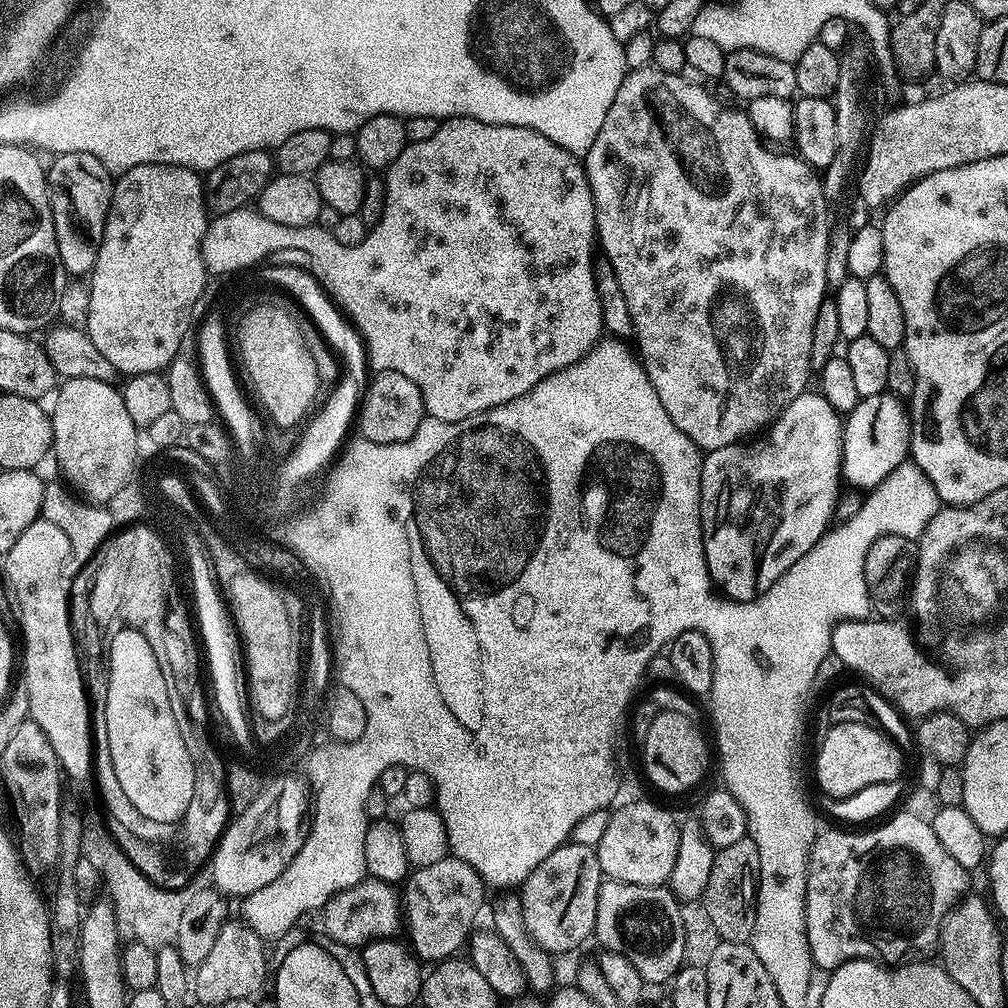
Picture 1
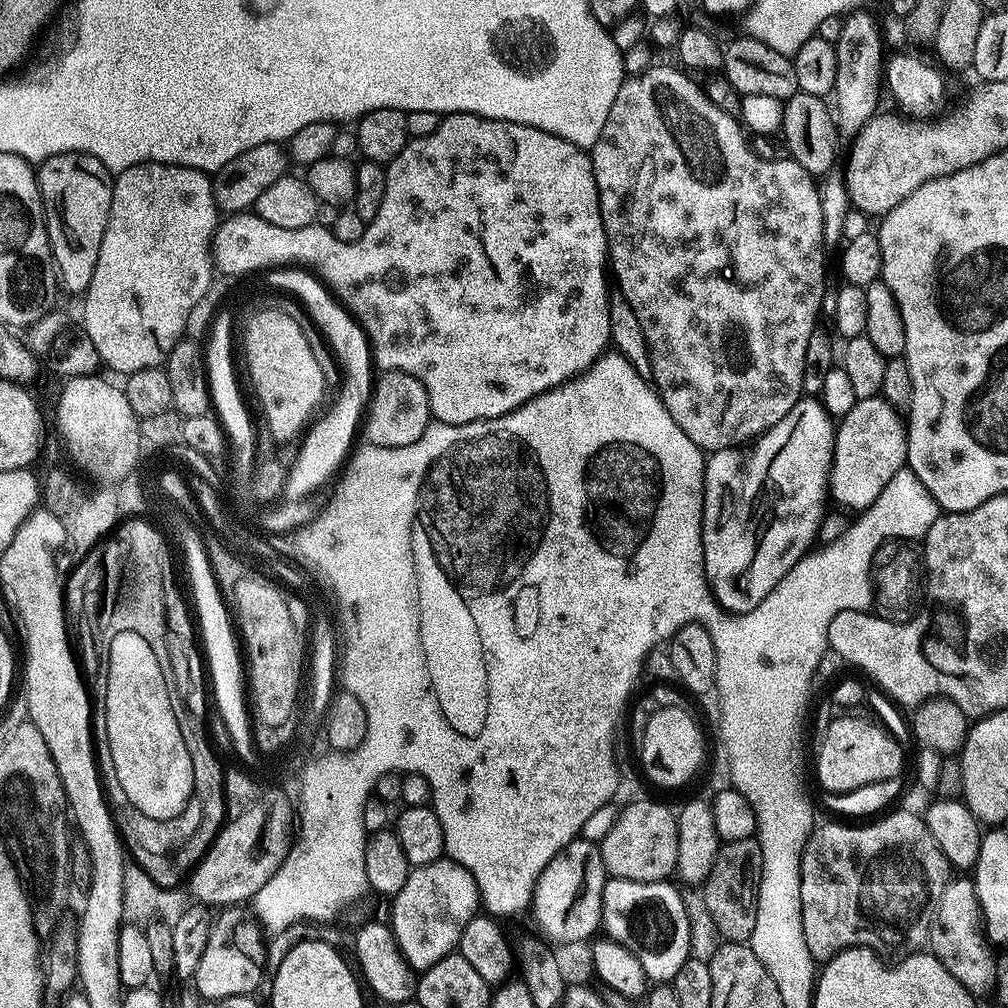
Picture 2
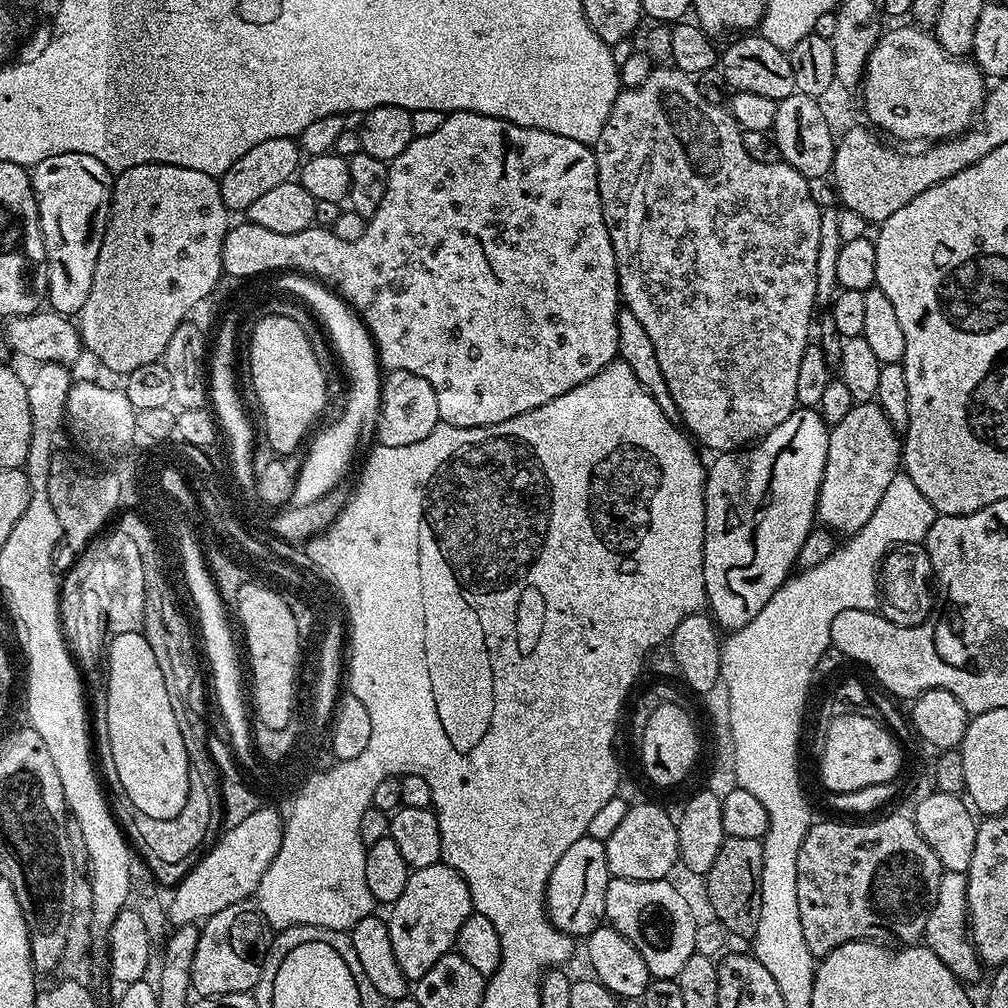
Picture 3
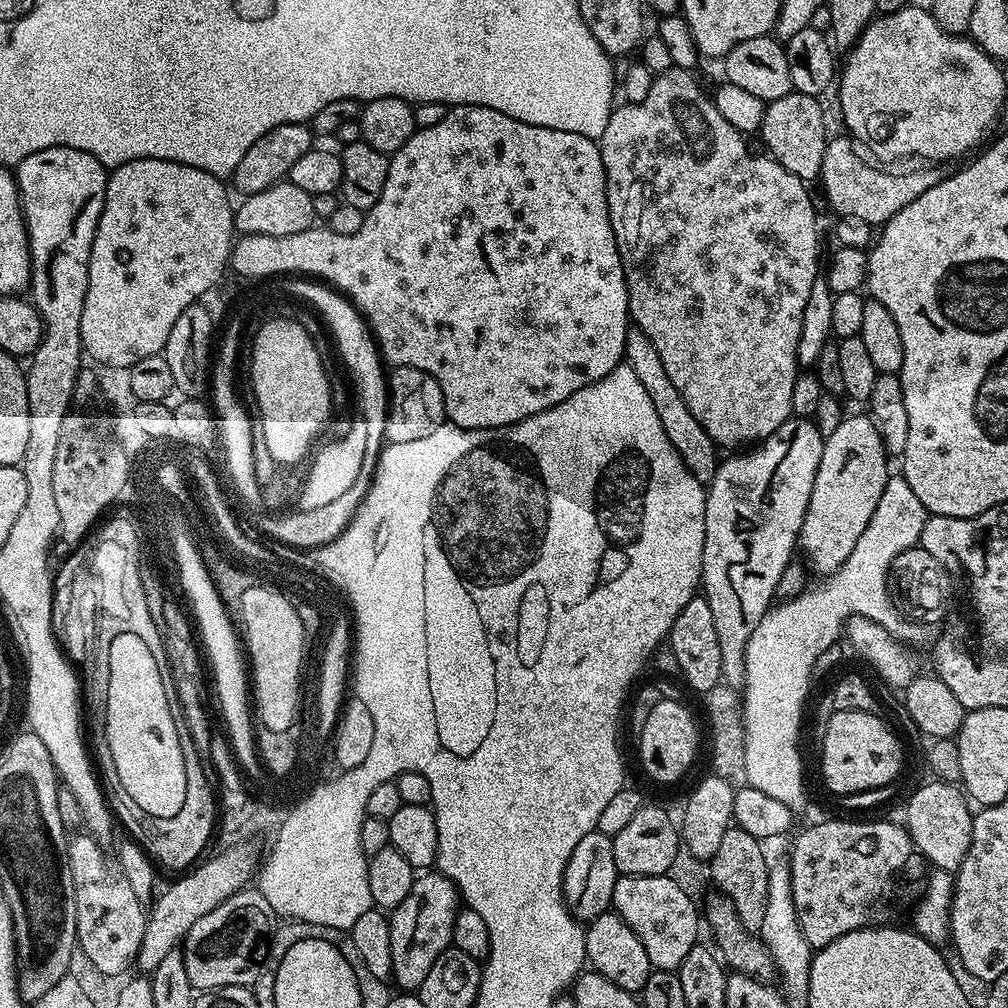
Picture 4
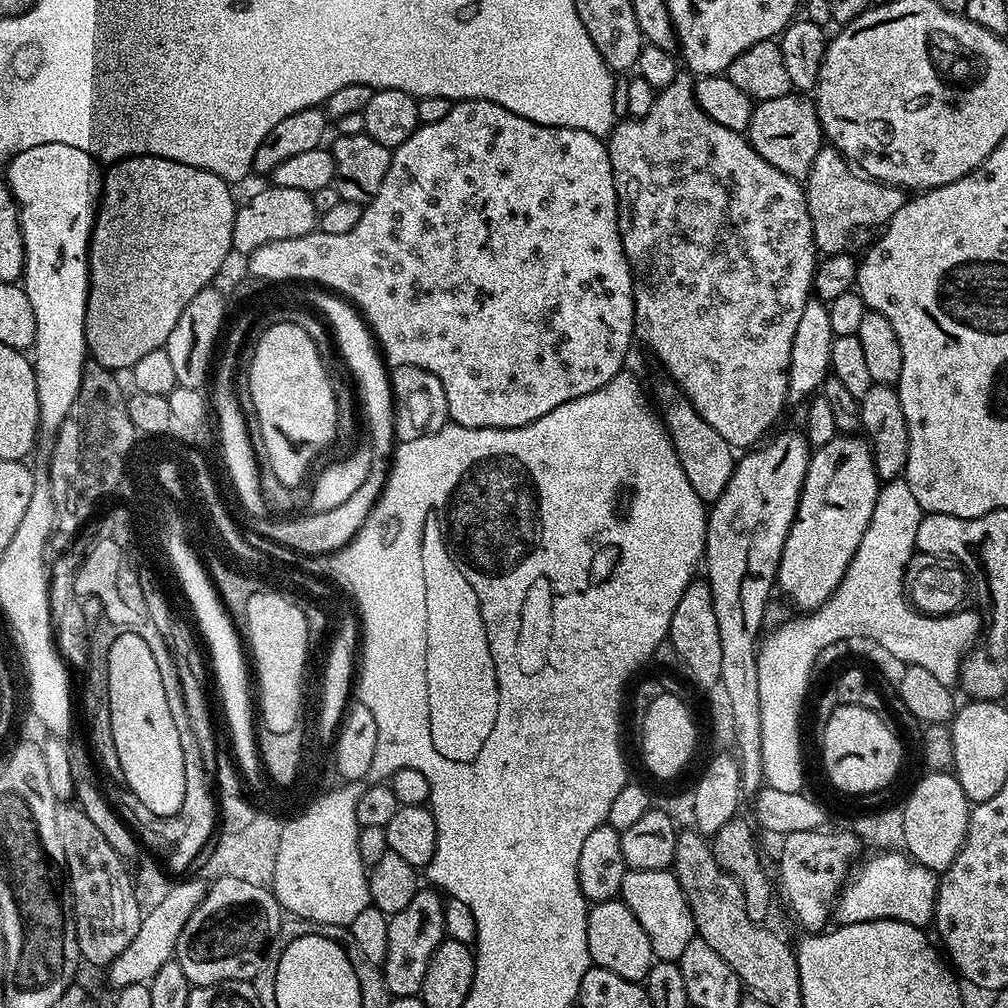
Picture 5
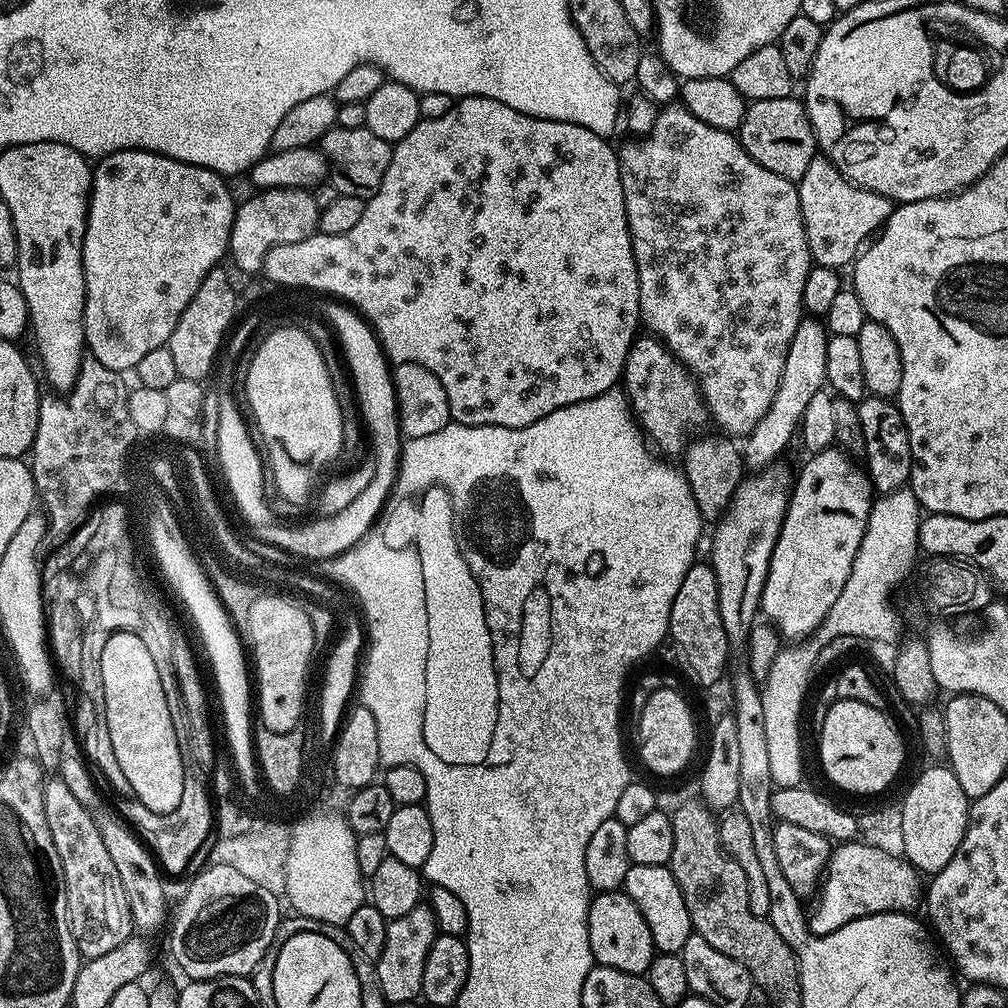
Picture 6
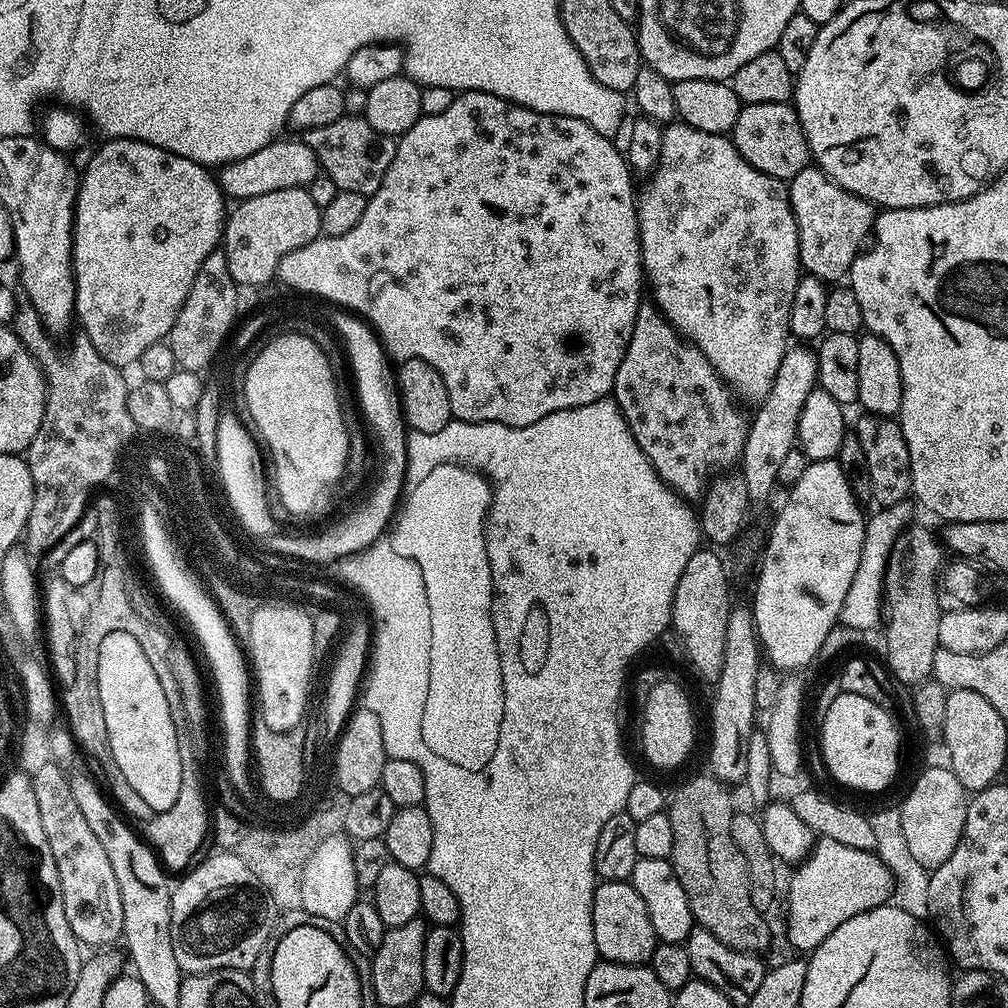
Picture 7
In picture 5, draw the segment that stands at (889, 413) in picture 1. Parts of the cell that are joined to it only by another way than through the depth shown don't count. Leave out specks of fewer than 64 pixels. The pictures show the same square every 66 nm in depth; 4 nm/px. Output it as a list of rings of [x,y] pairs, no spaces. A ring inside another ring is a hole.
[[[838,434],[811,453],[796,517],[786,546],[782,546],[776,575],[779,591],[784,591],[800,610],[822,606],[842,582],[858,550],[858,542],[862,542],[862,534],[870,526],[881,487],[871,447],[859,435]]]

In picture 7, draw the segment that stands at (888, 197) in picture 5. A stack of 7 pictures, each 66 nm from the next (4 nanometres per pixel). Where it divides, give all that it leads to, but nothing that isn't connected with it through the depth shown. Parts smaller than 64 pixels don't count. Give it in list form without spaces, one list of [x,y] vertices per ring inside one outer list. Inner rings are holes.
[[[815,166],[804,168],[790,181],[788,197],[798,226],[801,269],[825,282],[843,281],[840,279],[851,273],[852,264],[862,251],[860,243],[867,241],[873,231],[877,209],[869,200],[850,194],[829,180],[828,175]]]

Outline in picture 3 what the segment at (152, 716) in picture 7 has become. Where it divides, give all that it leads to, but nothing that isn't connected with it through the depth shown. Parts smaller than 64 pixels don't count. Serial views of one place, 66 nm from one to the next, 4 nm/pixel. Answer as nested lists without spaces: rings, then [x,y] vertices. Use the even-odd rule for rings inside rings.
[[[129,632],[120,635],[116,640],[116,644],[109,642],[108,649],[112,651],[112,661],[110,661],[112,663],[112,704],[108,716],[110,717],[110,723],[112,723],[112,752],[116,752],[116,768],[120,768],[120,780],[124,780],[124,788],[128,788],[132,800],[136,800],[136,804],[140,804],[140,808],[144,808],[144,812],[152,812],[153,815],[171,815],[171,811],[180,808],[180,804],[184,804],[185,748],[180,748],[181,731],[175,717],[172,696],[168,692],[168,679],[164,674],[163,663],[157,649],[150,642],[146,642],[142,637]]]

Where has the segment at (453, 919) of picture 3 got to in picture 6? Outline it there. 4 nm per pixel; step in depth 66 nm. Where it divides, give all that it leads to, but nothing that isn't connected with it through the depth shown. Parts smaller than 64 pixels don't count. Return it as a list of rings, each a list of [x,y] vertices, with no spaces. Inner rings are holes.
[[[421,902],[417,908],[402,914],[402,918],[388,921],[386,946],[380,957],[374,961],[376,984],[380,992],[392,1004],[408,1004],[417,999],[422,990],[422,970],[426,970],[426,954],[438,935],[436,919],[427,903]]]

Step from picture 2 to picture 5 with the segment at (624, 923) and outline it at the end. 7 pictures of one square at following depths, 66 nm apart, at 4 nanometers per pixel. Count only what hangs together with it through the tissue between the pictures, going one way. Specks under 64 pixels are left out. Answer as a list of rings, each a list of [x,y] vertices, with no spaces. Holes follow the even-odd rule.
[[[634,868],[625,871],[619,899],[623,900],[626,906],[630,906],[630,910],[634,910],[634,918],[642,922],[646,938],[650,938],[653,957],[656,960],[679,961],[682,950],[690,946],[690,942],[697,935],[697,930],[683,888],[676,880],[676,873],[663,868],[658,870]]]

